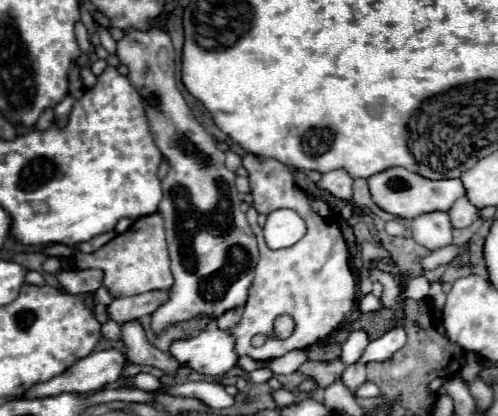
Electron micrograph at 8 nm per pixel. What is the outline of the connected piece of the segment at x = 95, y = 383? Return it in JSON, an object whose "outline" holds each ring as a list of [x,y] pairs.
{"outline":[[[97,350],[77,360],[63,374],[47,382],[37,382],[23,394],[23,398],[45,398],[63,392],[73,392],[73,394],[97,392],[103,386],[119,380],[123,366],[125,366],[125,358],[121,352]]]}

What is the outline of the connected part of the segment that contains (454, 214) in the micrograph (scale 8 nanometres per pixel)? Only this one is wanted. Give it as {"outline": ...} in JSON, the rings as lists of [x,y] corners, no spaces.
{"outline":[[[463,196],[453,204],[453,208],[449,210],[449,216],[455,228],[465,228],[465,226],[471,226],[475,220],[479,220],[479,208],[473,206],[469,198]]]}

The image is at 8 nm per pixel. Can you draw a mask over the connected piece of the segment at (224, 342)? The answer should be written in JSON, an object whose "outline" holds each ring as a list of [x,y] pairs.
{"outline":[[[209,322],[197,336],[173,340],[169,354],[179,364],[215,378],[223,376],[237,364],[235,338],[225,330],[219,330],[213,322]]]}

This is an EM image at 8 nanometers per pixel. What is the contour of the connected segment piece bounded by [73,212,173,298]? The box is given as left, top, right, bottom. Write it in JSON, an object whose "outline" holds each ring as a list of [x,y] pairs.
{"outline":[[[149,214],[133,222],[133,226],[115,236],[111,242],[101,246],[99,250],[85,254],[75,250],[75,270],[101,270],[103,272],[103,286],[113,294],[113,298],[135,296],[151,290],[169,290],[173,286],[173,274],[169,270],[169,250],[163,230],[161,214]]]}

